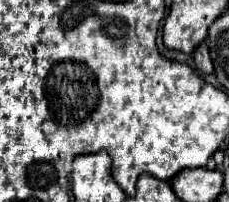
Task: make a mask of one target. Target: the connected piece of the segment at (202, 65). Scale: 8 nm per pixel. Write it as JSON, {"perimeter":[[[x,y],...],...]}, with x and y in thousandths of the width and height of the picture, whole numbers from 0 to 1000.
{"perimeter":[[[895,213],[869,223],[869,233],[852,243],[852,262],[843,262],[843,302],[852,302],[852,322],[860,322],[869,351],[886,351],[886,361],[921,361],[921,351],[930,351],[930,312],[921,312],[913,243],[904,243]]]}

